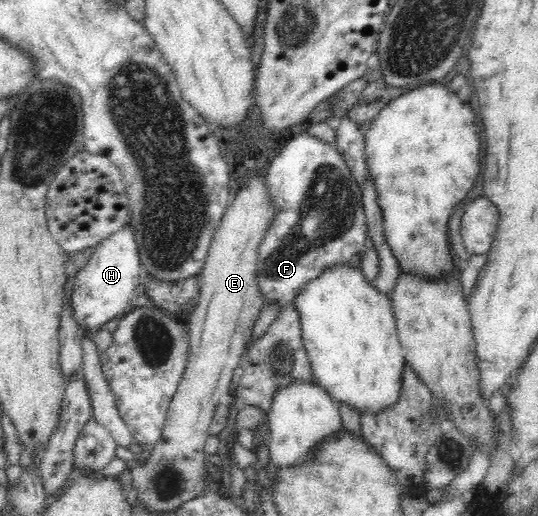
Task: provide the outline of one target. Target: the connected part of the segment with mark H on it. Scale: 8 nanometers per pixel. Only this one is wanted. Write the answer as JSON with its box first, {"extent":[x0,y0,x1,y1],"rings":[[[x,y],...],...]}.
{"extent":[70,224,141,335],"rings":[[[130,224],[115,231],[94,247],[93,255],[85,267],[82,267],[70,282],[73,317],[80,329],[96,335],[111,319],[121,317],[131,310],[135,289],[141,281],[140,268],[140,253]]]}

